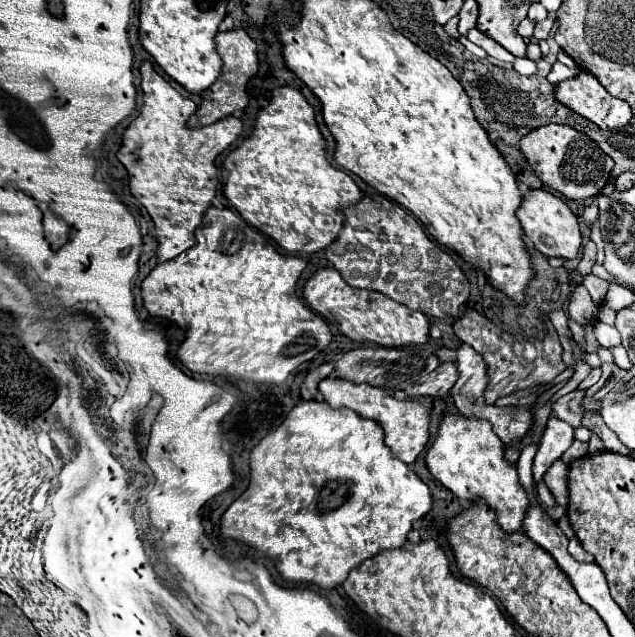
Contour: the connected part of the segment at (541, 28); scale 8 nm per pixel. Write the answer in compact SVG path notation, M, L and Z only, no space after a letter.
M549 18L536 23L533 36L538 40L546 40L546 38L549 37L553 25L554 21L550 20Z

